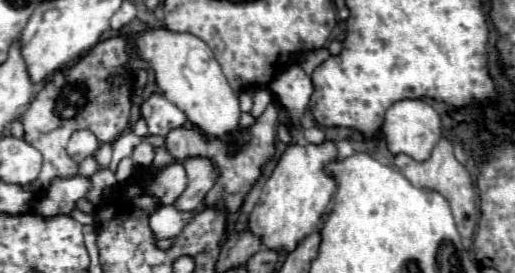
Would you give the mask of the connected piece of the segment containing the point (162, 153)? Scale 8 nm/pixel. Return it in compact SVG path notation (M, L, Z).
M158 147L158 149L156 149L156 157L154 157L150 169L160 169L160 167L166 167L166 165L170 165L170 163L174 163L174 157L172 157L164 147Z

